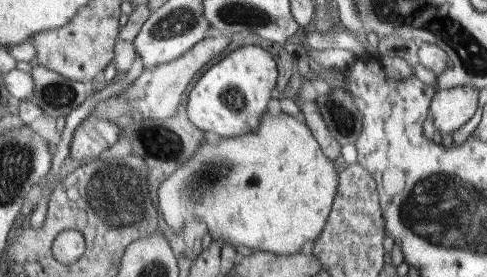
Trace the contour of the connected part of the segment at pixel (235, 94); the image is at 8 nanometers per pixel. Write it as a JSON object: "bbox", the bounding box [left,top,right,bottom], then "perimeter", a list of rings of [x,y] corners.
{"bbox":[188,42,278,137],"perimeter":[[[252,42],[248,46],[241,46],[212,65],[211,69],[207,69],[195,82],[195,87],[188,94],[188,118],[199,129],[205,129],[205,133],[213,131],[219,137],[235,137],[255,132],[269,105],[271,91],[276,87],[278,77],[277,63],[268,51]]]}

